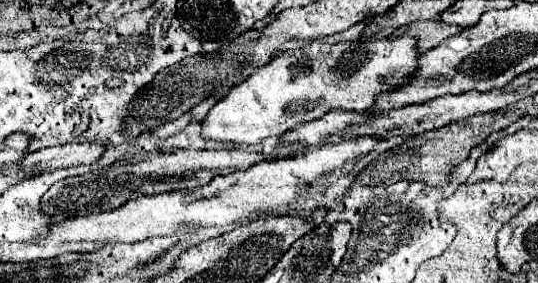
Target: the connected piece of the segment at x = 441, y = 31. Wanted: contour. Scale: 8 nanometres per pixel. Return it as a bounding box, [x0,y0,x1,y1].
[418,21,462,53]

